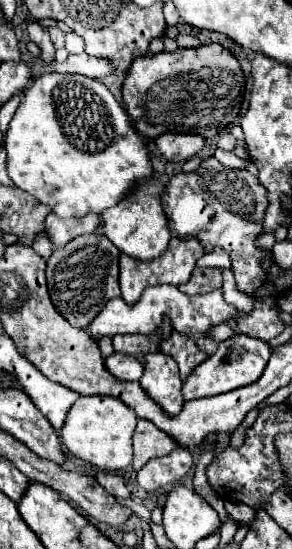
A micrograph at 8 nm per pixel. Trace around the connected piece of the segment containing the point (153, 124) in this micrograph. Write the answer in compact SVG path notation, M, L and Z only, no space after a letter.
M213 43L135 59L121 93L127 113L143 137L155 139L163 133L193 133L211 139L239 115L245 77L239 61L227 49Z

